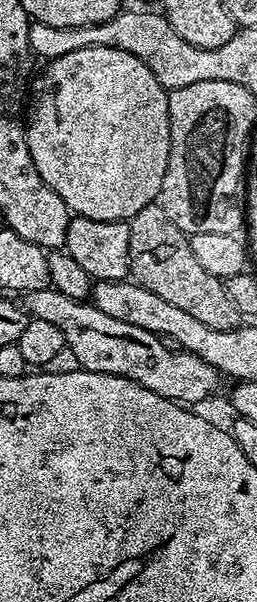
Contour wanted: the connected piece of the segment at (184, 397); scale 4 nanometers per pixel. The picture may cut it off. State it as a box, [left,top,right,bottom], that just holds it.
[21,285,221,405]

